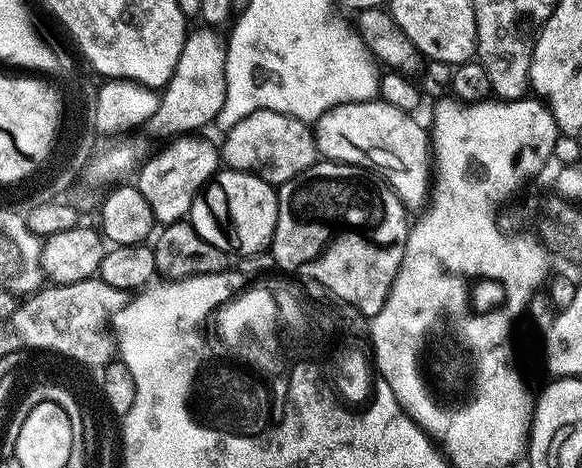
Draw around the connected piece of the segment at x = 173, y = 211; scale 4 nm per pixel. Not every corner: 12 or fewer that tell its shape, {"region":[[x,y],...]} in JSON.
{"region":[[170,140],[135,178],[154,222],[188,218],[216,144]]}

